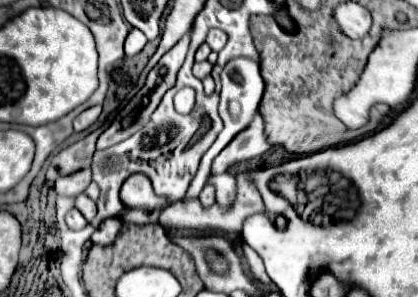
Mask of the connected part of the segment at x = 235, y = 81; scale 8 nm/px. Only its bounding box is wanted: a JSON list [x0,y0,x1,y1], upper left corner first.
[188,59,264,199]

